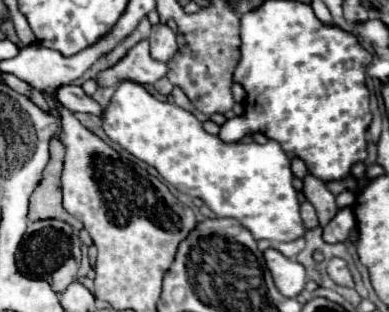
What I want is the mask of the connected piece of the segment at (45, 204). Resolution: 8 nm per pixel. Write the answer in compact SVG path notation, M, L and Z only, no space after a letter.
M53 138L51 142L51 160L43 172L41 184L35 188L29 204L29 220L47 220L57 218L63 222L69 222L75 230L81 230L83 224L71 216L63 204L61 204L61 170L65 160L65 146L59 138Z

